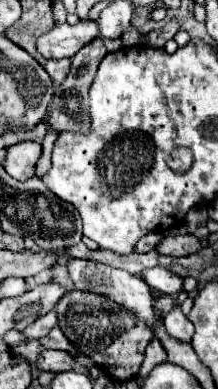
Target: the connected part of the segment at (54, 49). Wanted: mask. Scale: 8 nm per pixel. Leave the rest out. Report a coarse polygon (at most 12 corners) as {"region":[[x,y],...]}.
{"region":[[93,20],[57,24],[37,40],[43,58],[73,58],[99,36]]}

